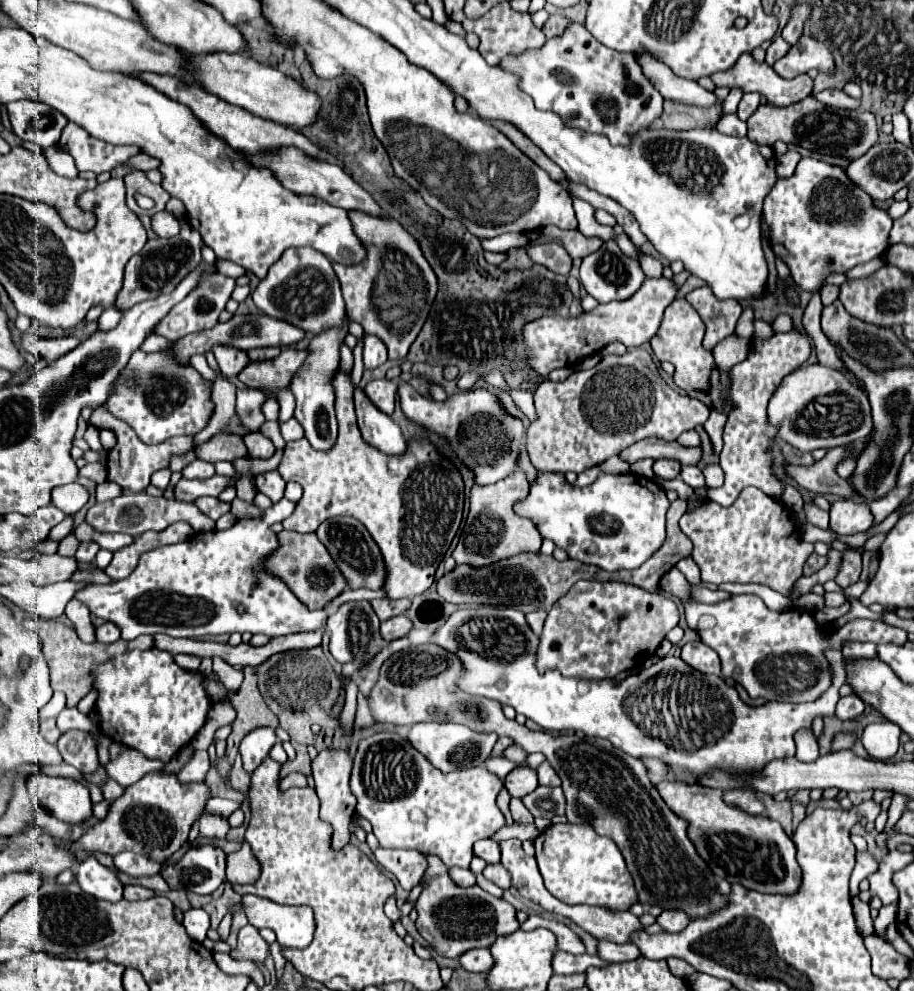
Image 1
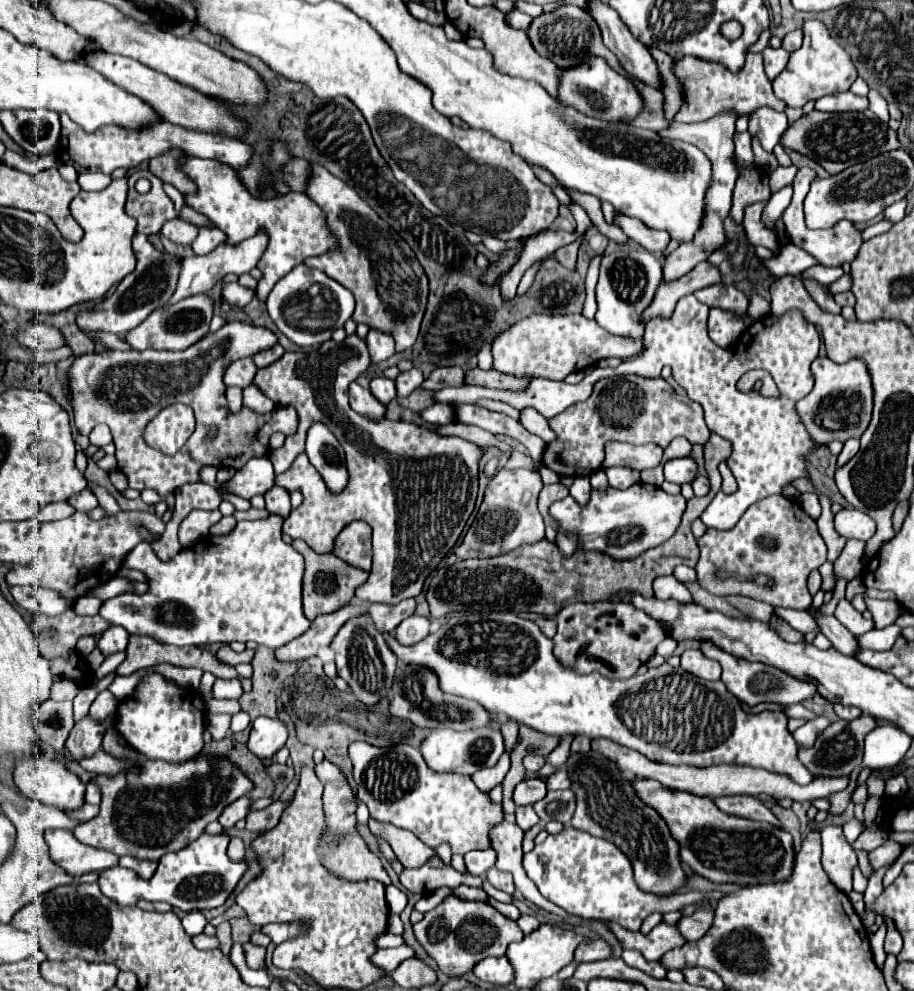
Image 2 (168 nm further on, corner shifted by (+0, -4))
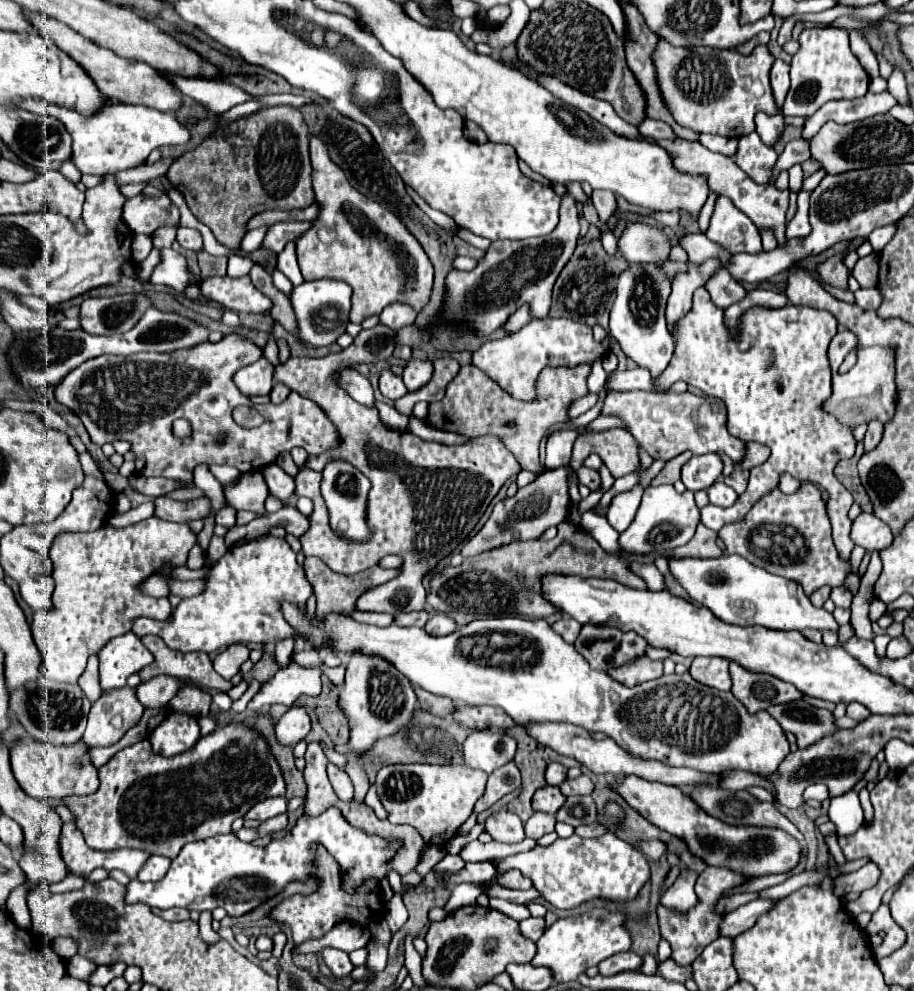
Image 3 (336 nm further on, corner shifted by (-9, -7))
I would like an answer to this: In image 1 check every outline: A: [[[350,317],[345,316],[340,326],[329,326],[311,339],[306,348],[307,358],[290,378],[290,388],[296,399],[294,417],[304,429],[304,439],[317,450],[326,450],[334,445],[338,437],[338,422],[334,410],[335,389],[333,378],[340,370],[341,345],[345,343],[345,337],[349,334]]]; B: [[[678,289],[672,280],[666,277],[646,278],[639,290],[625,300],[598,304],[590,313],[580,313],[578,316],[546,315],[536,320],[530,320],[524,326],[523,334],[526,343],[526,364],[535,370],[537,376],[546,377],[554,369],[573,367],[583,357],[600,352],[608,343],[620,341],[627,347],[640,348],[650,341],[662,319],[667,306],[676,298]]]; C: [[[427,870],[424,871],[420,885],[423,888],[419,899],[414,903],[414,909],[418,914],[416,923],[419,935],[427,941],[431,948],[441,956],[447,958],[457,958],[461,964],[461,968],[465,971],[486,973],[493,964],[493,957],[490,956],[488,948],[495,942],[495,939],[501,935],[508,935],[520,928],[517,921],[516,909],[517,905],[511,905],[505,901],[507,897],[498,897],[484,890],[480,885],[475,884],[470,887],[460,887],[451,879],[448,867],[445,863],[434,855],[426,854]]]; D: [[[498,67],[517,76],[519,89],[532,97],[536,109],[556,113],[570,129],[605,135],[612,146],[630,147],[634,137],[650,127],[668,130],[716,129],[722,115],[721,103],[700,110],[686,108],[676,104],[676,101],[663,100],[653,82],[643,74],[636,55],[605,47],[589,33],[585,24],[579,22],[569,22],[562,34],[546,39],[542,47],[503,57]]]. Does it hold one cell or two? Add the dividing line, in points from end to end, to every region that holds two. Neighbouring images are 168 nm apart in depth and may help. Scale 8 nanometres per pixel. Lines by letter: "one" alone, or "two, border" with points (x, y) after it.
A: one
B: one
C: two, border (487, 948), (469, 948), (458, 958)
D: two, border (664, 100), (663, 110), (651, 126)

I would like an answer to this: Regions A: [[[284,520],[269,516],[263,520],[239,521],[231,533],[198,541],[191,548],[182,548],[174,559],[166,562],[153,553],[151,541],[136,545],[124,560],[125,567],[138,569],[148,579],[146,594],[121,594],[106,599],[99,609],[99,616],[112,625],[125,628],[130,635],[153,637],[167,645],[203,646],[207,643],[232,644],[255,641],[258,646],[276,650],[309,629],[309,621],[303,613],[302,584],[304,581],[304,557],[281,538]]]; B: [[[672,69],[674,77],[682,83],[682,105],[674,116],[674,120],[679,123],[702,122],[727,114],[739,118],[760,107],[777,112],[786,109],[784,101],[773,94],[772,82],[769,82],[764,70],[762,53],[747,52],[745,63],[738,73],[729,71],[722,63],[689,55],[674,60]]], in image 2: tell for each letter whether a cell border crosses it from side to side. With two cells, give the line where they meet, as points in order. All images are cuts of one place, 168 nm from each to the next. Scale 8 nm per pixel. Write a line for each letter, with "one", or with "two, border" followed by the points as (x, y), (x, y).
A: one
B: one

